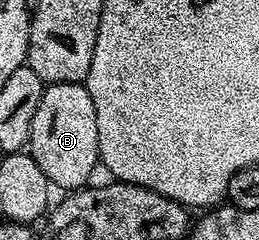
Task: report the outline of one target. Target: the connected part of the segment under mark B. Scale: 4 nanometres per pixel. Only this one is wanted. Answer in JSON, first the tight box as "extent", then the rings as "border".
{"extent":[27,83,99,190],"border":[[[84,83],[80,84],[50,84],[45,89],[45,93],[39,98],[39,106],[35,110],[35,118],[31,118],[31,134],[27,145],[29,155],[39,162],[39,170],[47,174],[50,185],[54,189],[65,188],[64,190],[80,190],[90,183],[93,171],[99,168],[99,126],[95,126],[95,102],[91,102],[91,94],[85,89]]]}

